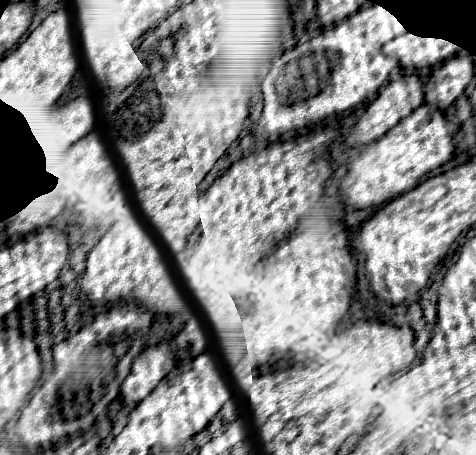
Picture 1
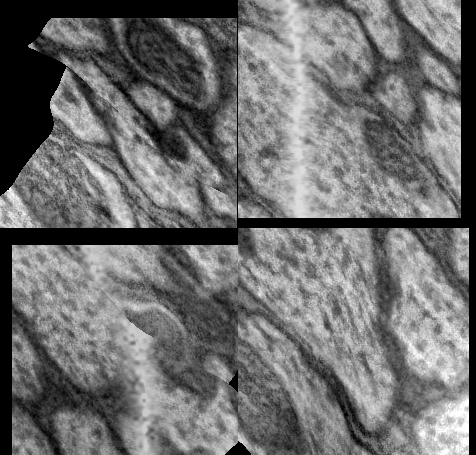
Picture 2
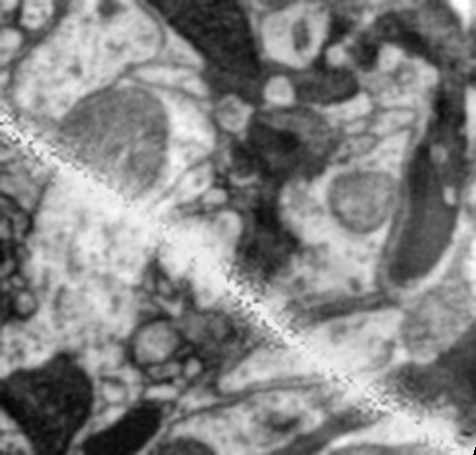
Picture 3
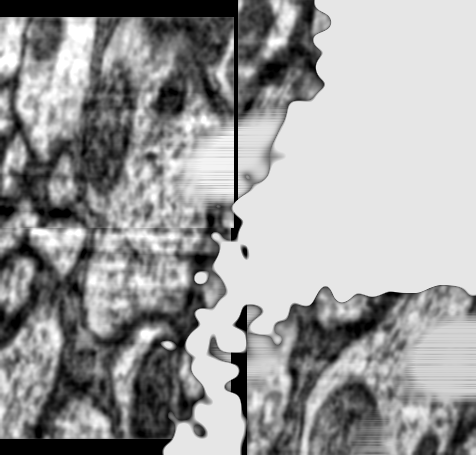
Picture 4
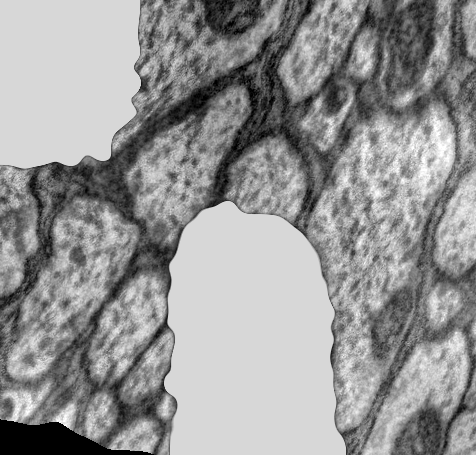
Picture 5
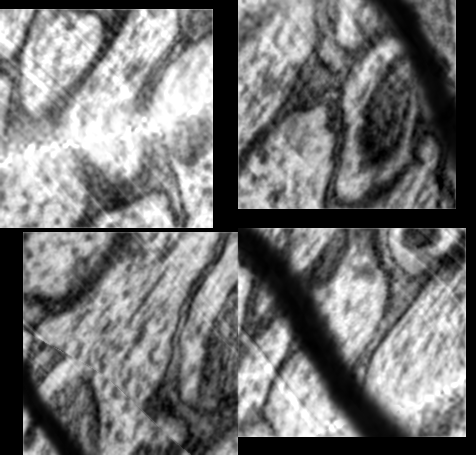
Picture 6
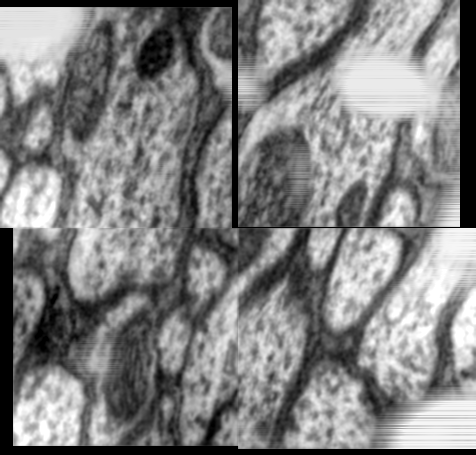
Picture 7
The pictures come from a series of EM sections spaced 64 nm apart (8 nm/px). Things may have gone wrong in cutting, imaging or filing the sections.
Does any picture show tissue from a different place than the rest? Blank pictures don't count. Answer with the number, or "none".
3

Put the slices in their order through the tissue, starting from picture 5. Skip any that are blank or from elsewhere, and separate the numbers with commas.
5, 2, 1, 7, 4, 6

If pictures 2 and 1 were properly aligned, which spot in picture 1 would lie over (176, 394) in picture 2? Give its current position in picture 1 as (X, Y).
(335, 86)

